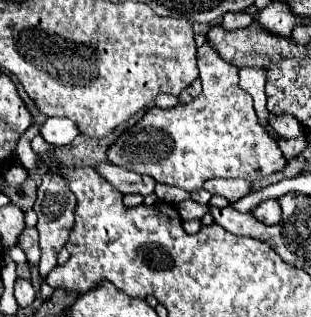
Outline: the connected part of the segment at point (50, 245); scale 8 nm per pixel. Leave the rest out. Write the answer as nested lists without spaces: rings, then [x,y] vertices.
[[[45,173],[41,177],[41,185],[37,187],[37,201],[33,205],[35,213],[37,213],[37,225],[35,229],[39,231],[39,247],[41,247],[41,261],[39,261],[39,273],[41,273],[41,297],[49,297],[53,293],[53,287],[47,285],[47,275],[51,273],[51,269],[57,265],[57,255],[59,251],[65,247],[65,241],[71,233],[71,225],[73,225],[73,209],[75,209],[75,195],[71,195],[71,189],[67,187],[65,179],[59,175],[51,175]]]

